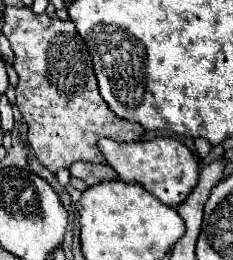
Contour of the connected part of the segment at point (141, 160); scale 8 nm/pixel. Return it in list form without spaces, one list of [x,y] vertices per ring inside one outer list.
[[[156,137],[148,141],[134,143],[118,143],[112,139],[102,139],[98,143],[110,167],[116,169],[122,181],[140,183],[146,191],[156,195],[164,205],[176,207],[180,205],[188,193],[196,187],[196,179],[200,177],[200,157],[194,155],[182,141],[172,137]]]

